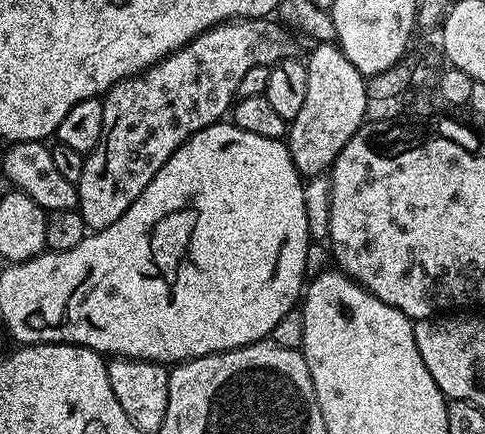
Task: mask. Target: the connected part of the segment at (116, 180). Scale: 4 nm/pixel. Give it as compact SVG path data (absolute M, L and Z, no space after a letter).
M270 17L265 18L241 18L230 22L221 22L217 26L211 26L203 34L199 34L192 42L185 44L177 52L173 52L169 56L165 56L159 62L142 70L140 74L134 74L132 78L126 78L118 82L112 90L107 91L102 99L103 103L103 135L97 144L97 148L93 148L90 154L86 155L83 160L83 171L81 172L81 180L77 184L79 191L78 211L85 220L88 231L104 230L109 228L109 224L113 224L117 220L121 220L121 216L125 216L125 212L129 208L129 204L133 204L133 200L137 200L137 196L141 196L141 192L145 192L145 188L149 188L149 180L153 180L157 176L157 172L161 172L161 168L169 160L169 156L173 156L173 152L177 152L177 148L181 148L181 144L185 144L187 139L197 131L205 129L207 126L213 125L220 121L230 111L233 105L233 99L238 95L241 79L244 78L245 72L249 72L249 68L257 68L258 66L272 67L276 62L283 61L284 58L296 57L295 39L296 35L279 20L273 20Z

